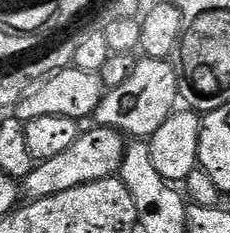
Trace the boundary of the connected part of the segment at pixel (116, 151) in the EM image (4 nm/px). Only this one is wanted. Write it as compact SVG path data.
M92 127L92 130L81 132L80 136L62 155L54 155L54 159L33 164L32 170L22 180L22 193L25 198L37 201L50 195L58 195L58 191L70 191L75 185L85 185L98 179L113 176L119 170L126 150L125 138L117 129Z

